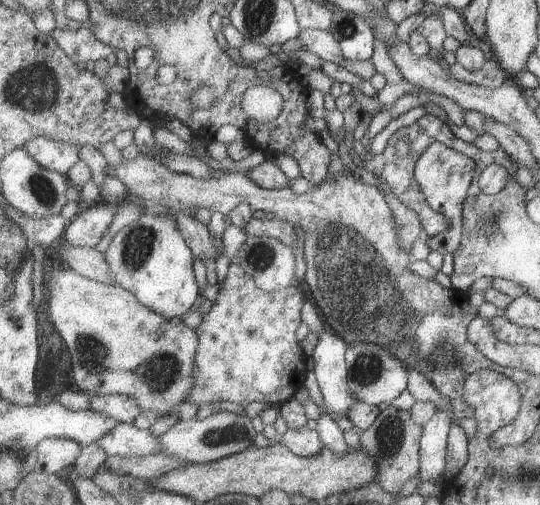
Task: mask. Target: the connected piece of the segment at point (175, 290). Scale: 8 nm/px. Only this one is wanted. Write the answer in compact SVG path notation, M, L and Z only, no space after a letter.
M143 214L135 223L124 227L113 237L104 254L114 277L113 283L132 291L145 307L165 317L184 317L199 299L200 285L194 270L196 259L173 214Z

